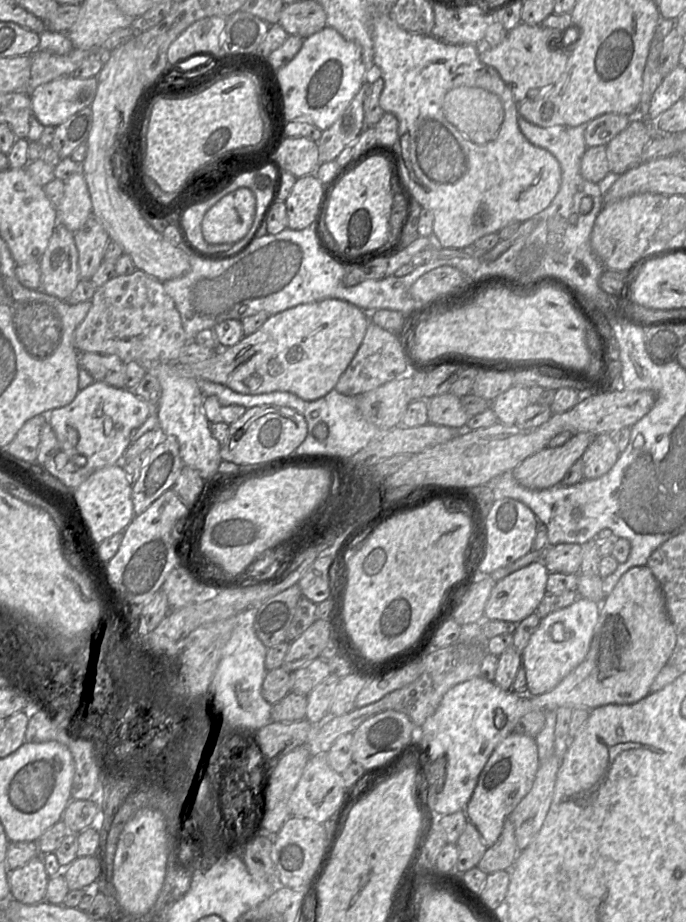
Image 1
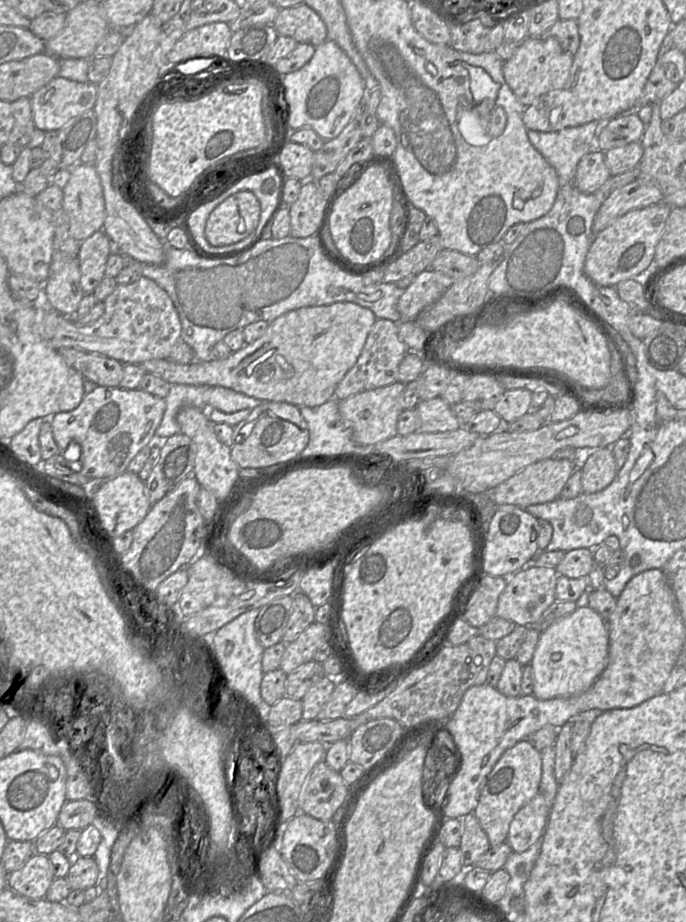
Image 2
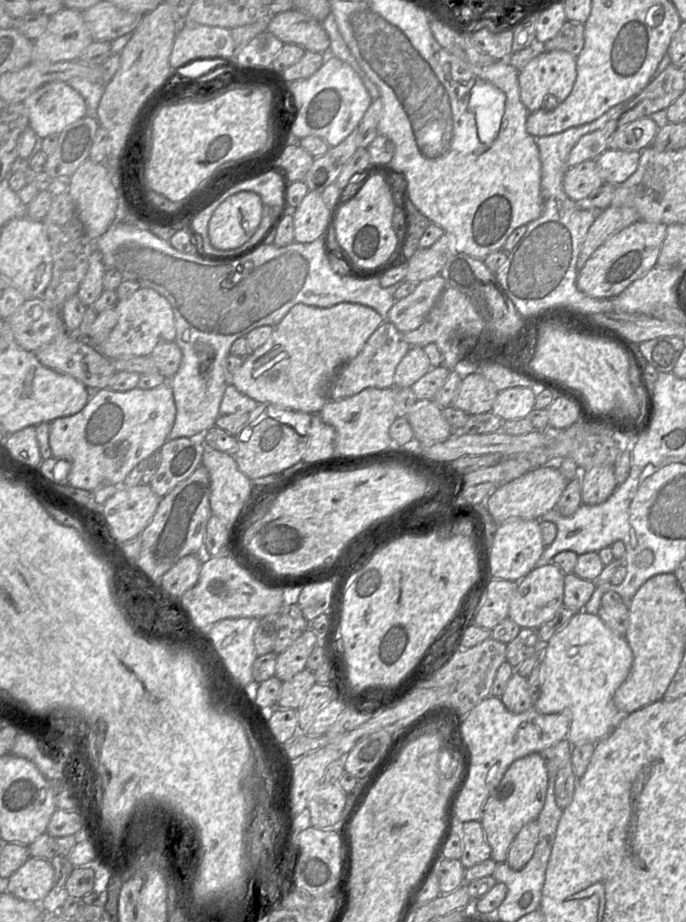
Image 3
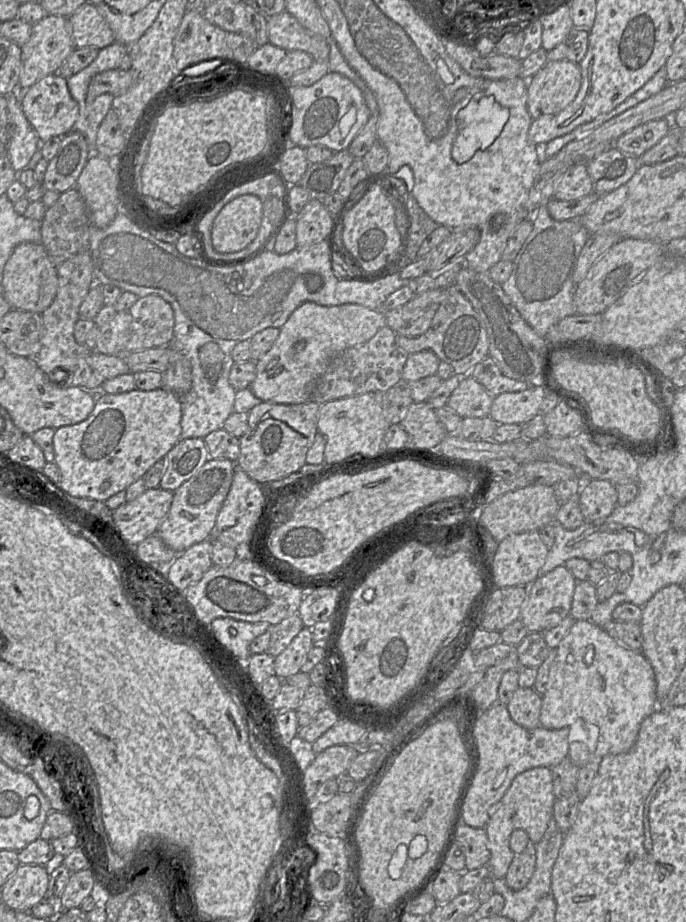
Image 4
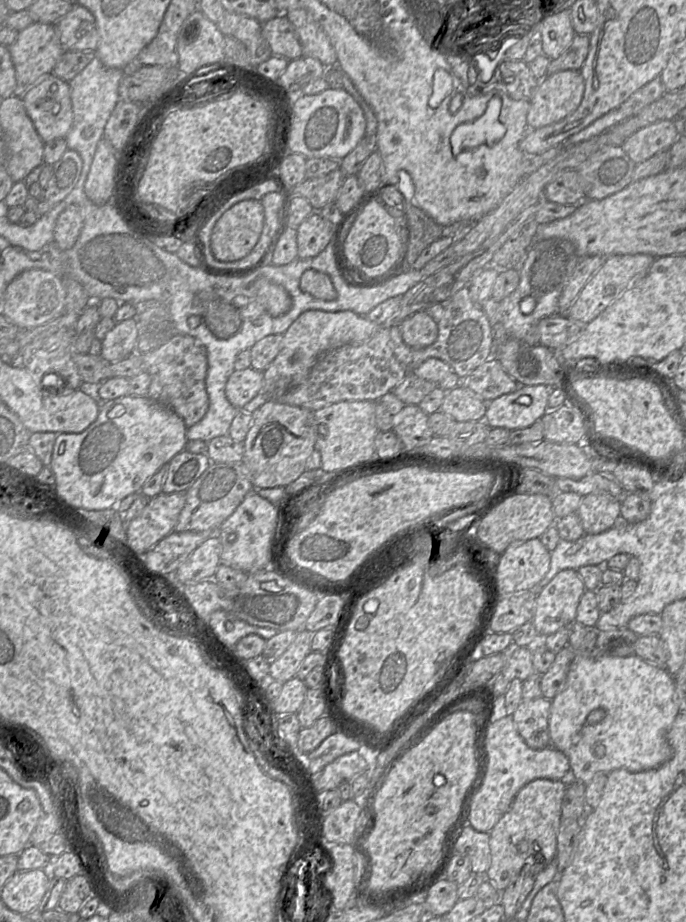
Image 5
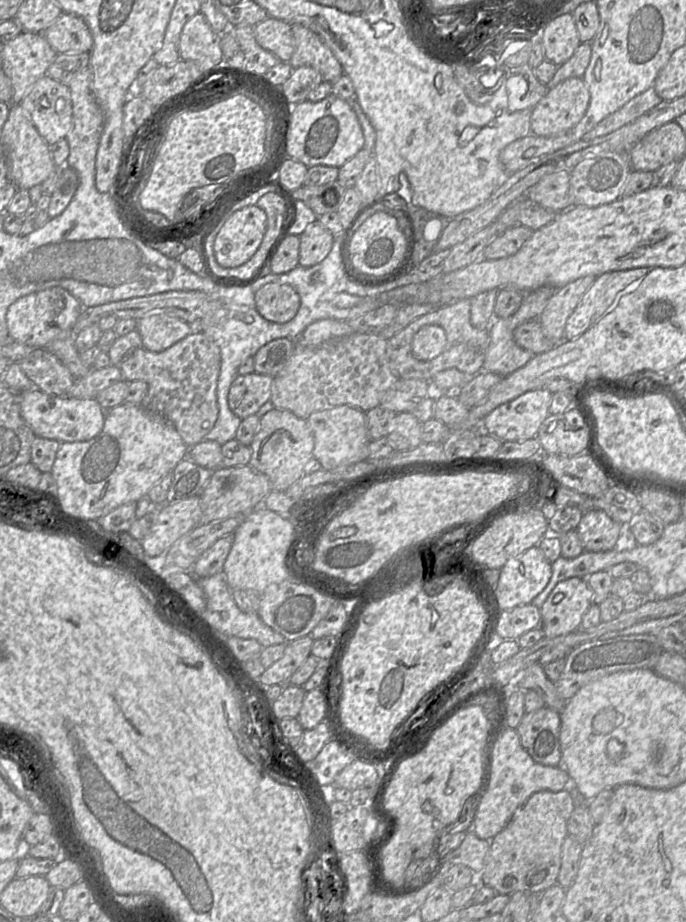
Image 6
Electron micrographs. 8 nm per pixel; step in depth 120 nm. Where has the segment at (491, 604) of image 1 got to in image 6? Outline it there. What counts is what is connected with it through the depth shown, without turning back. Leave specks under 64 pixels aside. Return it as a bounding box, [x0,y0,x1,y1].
[540,577,593,638]

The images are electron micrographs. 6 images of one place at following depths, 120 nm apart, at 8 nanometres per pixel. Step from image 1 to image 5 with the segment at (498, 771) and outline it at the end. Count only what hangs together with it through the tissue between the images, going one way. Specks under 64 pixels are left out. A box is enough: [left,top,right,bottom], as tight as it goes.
[485,779,566,892]

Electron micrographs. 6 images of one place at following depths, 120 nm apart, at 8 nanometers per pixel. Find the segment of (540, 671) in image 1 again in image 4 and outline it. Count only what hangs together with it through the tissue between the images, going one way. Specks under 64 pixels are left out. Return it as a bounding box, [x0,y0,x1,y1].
[541,620,658,768]

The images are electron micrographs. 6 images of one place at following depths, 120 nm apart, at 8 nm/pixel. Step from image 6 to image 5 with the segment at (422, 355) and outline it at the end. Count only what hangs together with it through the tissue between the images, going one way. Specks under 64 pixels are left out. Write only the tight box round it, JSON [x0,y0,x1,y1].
[400,310,438,349]

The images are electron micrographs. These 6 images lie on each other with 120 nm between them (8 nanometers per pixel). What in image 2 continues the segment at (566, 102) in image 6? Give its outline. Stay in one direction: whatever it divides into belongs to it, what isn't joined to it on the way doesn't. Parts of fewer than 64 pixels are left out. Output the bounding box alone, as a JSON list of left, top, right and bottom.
[503,35,573,107]

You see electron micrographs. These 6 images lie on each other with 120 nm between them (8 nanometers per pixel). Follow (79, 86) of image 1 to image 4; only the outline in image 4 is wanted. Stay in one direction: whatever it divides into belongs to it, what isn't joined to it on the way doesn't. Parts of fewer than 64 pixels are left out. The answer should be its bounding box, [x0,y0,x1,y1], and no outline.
[20,74,79,143]

